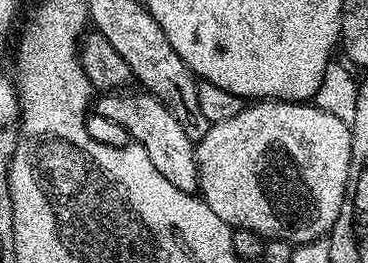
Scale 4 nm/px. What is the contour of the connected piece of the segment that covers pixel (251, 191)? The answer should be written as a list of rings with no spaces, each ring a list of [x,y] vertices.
[[[265,101],[249,104],[234,119],[212,125],[206,139],[195,142],[200,176],[199,196],[233,229],[254,231],[269,241],[285,241],[293,247],[327,238],[342,211],[348,172],[352,162],[349,122],[328,114],[315,103]]]

